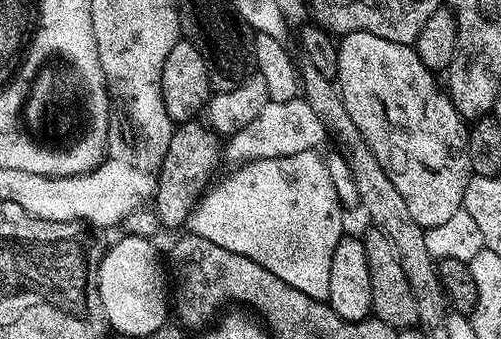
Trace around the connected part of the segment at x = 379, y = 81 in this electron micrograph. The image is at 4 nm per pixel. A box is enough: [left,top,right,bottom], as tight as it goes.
[336,32,472,229]

